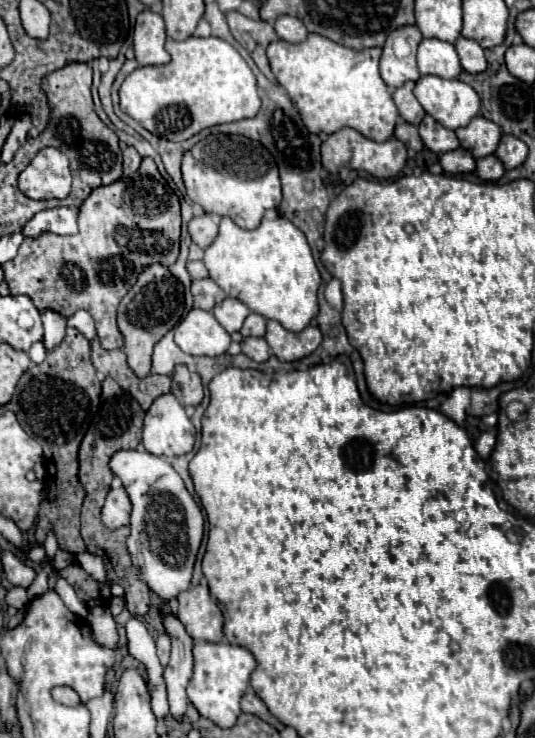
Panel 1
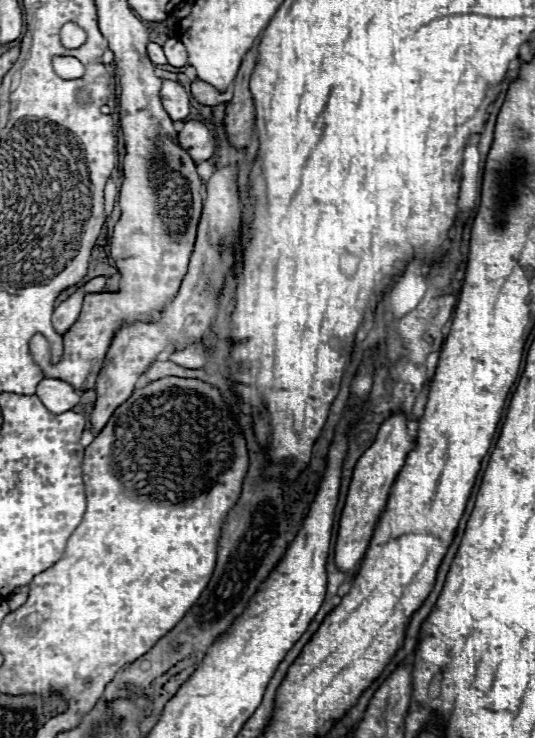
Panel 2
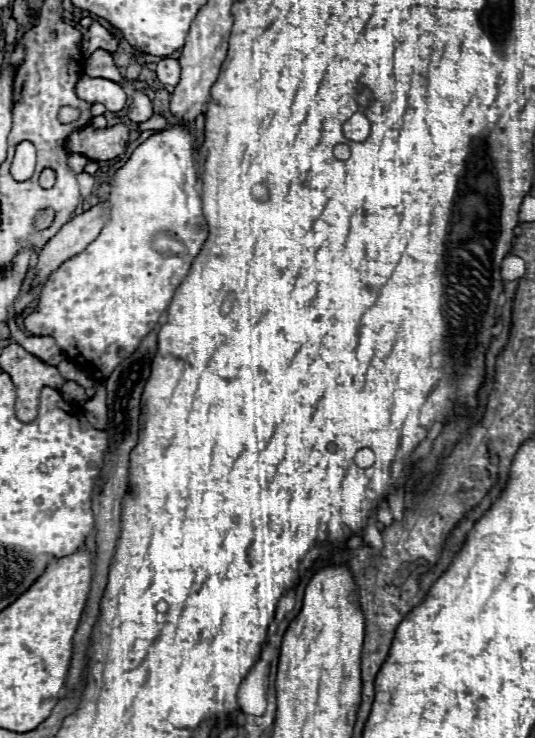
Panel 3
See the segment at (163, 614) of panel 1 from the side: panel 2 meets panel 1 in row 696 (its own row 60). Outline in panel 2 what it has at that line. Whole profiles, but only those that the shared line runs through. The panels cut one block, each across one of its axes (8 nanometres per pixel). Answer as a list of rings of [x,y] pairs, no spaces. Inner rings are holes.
[[[170,38],[164,46],[164,54],[166,54],[166,58],[168,58],[168,64],[172,64],[172,66],[176,66],[176,68],[180,68],[180,66],[186,66],[188,62],[186,62],[186,48],[184,48],[184,44],[180,42],[180,40],[176,40],[176,38]]]

